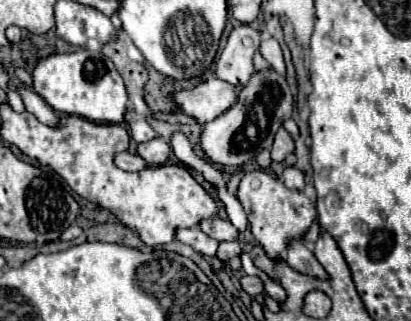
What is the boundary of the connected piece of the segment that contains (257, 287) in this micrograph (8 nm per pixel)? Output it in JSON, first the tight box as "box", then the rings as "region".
{"box":[239,276,263,296],"region":[[[243,276],[239,282],[241,282],[243,290],[245,290],[249,296],[257,296],[257,294],[263,292],[263,282],[261,282],[261,278],[257,278],[257,276]]]}

